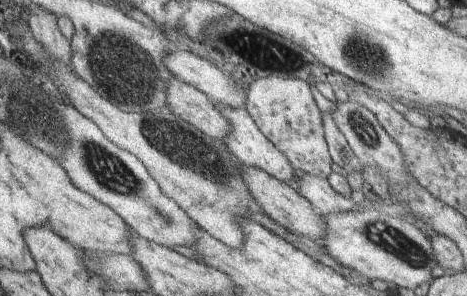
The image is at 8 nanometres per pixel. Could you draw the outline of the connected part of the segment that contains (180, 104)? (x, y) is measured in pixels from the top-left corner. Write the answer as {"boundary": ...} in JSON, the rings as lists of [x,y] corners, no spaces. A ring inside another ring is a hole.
{"boundary":[[[171,75],[165,83],[166,109],[173,112],[177,117],[190,123],[195,129],[202,131],[209,137],[222,140],[230,130],[230,123],[226,117],[215,107],[213,100],[209,99],[196,87],[182,82],[179,78]]]}

